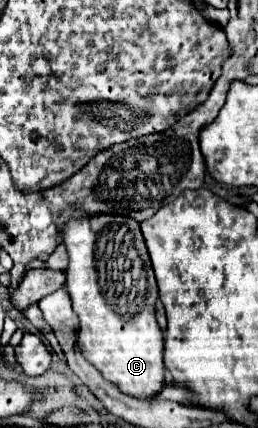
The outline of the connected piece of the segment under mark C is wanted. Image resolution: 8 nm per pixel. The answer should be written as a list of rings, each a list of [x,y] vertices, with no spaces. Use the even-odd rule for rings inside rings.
[[[98,215],[98,217],[90,217],[90,219],[72,219],[70,223],[64,225],[62,235],[64,235],[64,245],[68,249],[68,255],[70,255],[70,265],[68,265],[68,271],[66,271],[66,289],[70,293],[74,313],[80,319],[78,347],[80,347],[82,355],[102,373],[102,377],[106,381],[118,385],[118,389],[122,389],[122,393],[126,393],[130,397],[138,397],[138,399],[152,399],[154,393],[158,393],[158,389],[162,389],[162,385],[164,385],[164,363],[162,363],[164,337],[162,337],[162,331],[160,331],[160,327],[156,323],[156,311],[154,311],[154,303],[158,299],[158,287],[156,287],[154,271],[152,271],[152,265],[150,265],[148,249],[144,245],[144,237],[142,237],[138,221],[134,221],[132,217],[122,217],[122,215]]]

